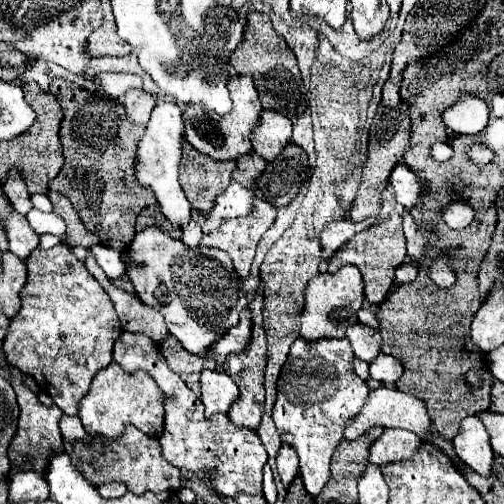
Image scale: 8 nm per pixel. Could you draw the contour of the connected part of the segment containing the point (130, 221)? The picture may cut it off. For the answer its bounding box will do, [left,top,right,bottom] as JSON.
[49,79,155,253]

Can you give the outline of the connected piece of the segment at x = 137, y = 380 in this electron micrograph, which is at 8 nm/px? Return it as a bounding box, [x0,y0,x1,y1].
[79,363,165,439]

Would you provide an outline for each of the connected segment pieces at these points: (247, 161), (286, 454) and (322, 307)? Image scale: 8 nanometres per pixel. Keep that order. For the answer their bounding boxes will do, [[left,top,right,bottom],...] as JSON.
[[233,155,267,189],[277,443,297,487],[301,265,365,341]]

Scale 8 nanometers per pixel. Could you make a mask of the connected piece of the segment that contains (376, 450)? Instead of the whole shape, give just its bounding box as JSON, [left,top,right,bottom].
[369,429,421,467]

